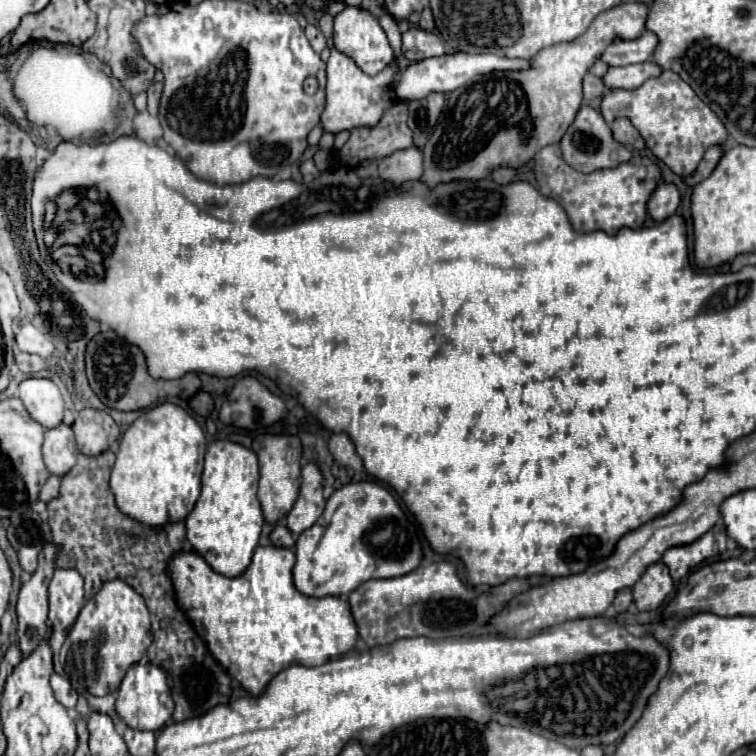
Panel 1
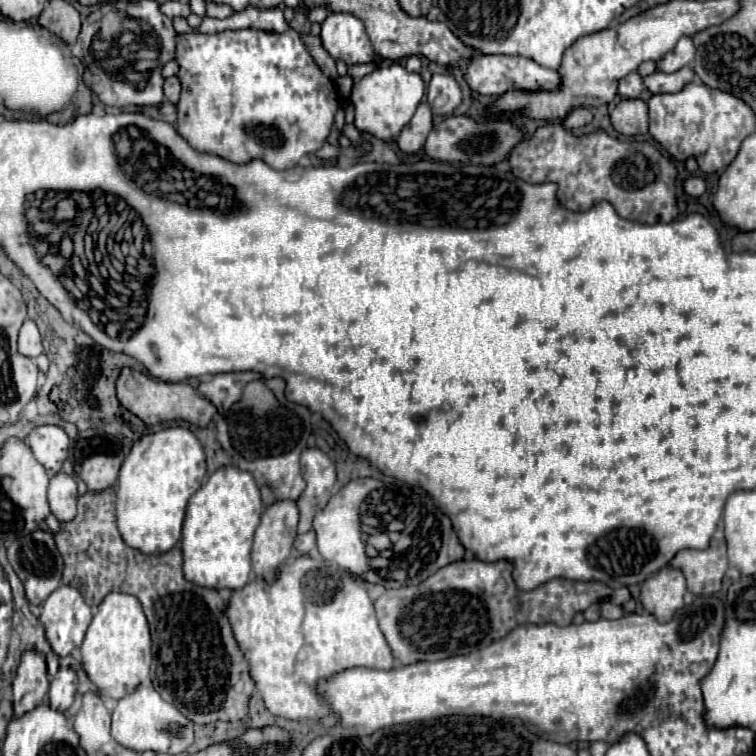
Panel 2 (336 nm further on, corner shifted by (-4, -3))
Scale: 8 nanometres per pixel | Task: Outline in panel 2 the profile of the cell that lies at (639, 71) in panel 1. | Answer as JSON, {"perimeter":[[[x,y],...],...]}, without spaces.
{"perimeter":[[[683,67],[675,73],[651,73],[647,75],[643,81],[645,81],[645,87],[651,91],[651,93],[677,93],[679,89],[683,89],[683,85],[691,83],[695,79],[695,73],[691,67]]]}

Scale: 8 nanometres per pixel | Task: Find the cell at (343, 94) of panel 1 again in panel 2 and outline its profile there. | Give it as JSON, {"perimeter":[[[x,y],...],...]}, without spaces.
{"perimeter":[[[397,63],[383,65],[371,75],[365,75],[363,79],[353,83],[351,103],[355,107],[355,127],[361,133],[369,133],[377,139],[391,141],[399,135],[403,125],[407,125],[407,121],[413,117],[423,95],[425,95],[425,83],[419,75],[407,73],[407,69]]]}

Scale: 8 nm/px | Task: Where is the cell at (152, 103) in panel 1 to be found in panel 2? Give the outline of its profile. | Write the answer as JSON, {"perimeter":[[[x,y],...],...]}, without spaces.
{"perimeter":[[[169,77],[169,79],[165,79],[165,83],[163,83],[163,93],[165,93],[165,99],[169,101],[169,103],[177,103],[179,101],[179,91],[181,91],[181,85],[179,85],[179,79],[177,77]]]}

